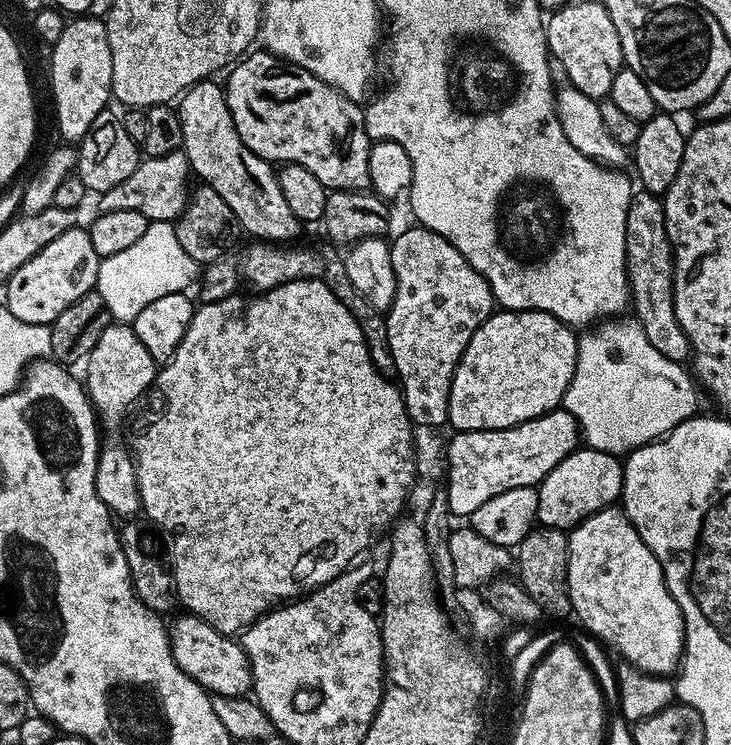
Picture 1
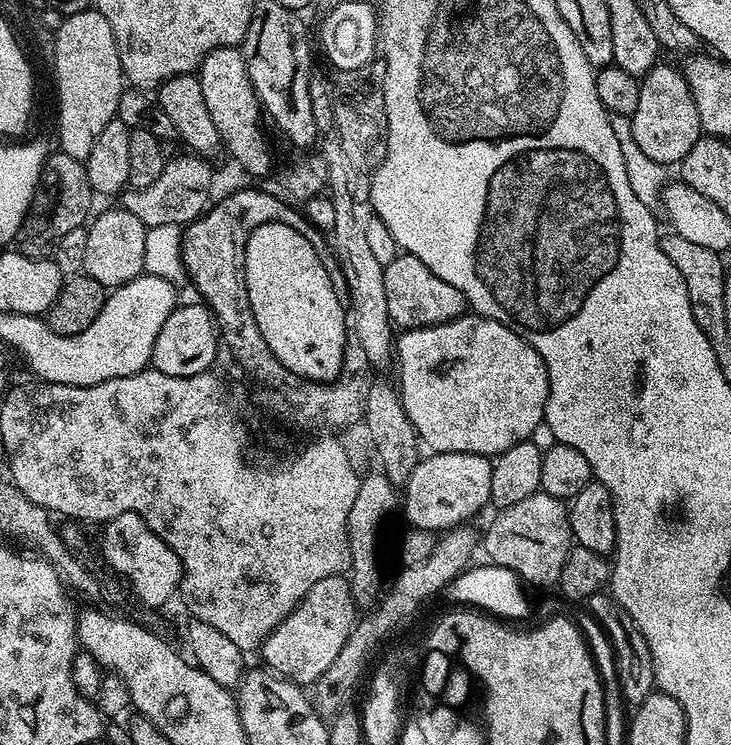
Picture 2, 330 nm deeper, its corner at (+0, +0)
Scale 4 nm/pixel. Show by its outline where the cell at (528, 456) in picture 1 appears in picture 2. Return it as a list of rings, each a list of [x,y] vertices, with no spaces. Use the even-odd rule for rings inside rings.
[[[432,452],[414,466],[408,483],[402,488],[402,512],[413,529],[443,534],[451,528],[467,525],[484,507],[489,507],[492,460],[478,454]]]

